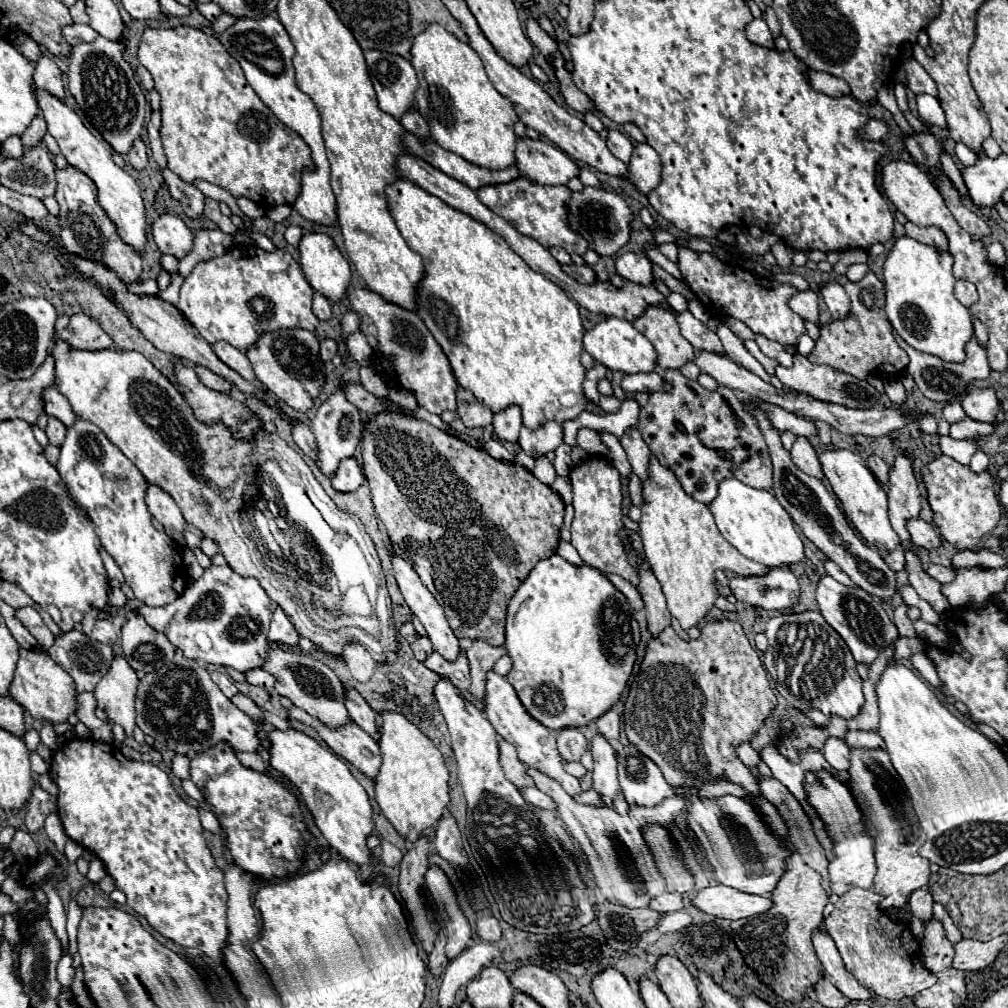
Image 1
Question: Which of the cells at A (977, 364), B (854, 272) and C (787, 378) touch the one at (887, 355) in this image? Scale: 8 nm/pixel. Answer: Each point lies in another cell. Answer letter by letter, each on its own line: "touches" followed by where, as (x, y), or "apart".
A: touches (902, 348)
B: touches (860, 279)
C: touches (836, 369)

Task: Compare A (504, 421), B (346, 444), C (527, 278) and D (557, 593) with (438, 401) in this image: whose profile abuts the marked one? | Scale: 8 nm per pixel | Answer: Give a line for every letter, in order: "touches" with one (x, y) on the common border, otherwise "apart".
A: apart
B: apart
C: touches (439, 347)
D: apart

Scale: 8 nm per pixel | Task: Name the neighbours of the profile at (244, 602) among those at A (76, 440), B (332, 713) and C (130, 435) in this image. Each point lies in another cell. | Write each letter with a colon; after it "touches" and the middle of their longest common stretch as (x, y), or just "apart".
A: touches (166, 603)
B: touches (268, 655)
C: touches (251, 577)

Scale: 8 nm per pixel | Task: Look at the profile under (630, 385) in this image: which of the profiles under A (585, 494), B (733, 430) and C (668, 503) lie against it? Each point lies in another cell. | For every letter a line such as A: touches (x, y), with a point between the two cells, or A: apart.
A: apart
B: touches (663, 390)
C: apart

